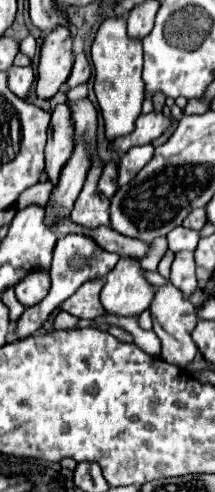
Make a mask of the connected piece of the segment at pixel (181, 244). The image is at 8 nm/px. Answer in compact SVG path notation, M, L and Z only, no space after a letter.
M179 226L167 234L167 242L169 242L169 250L175 254L181 250L195 250L199 242L199 232Z

